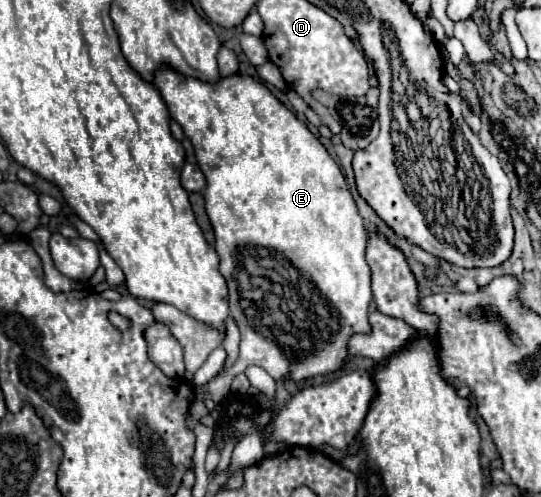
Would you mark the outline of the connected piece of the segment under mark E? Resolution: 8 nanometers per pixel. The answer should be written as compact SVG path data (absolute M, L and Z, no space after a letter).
M161 69L155 75L155 87L159 89L161 97L165 99L171 117L183 127L183 133L191 139L193 147L195 147L195 155L197 155L197 163L203 169L203 175L207 179L207 189L205 189L205 209L207 215L211 219L213 231L215 231L215 251L221 257L221 275L227 281L229 287L229 307L231 307L231 317L235 319L237 327L241 329L241 345L239 345L239 359L237 363L227 371L227 373L219 373L217 377L213 377L209 383L205 385L195 385L193 393L197 401L205 401L211 399L215 403L221 403L225 399L225 395L229 393L231 381L237 373L245 371L249 365L259 365L263 367L275 381L293 381L293 383L305 383L313 377L323 377L329 373L339 371L347 361L349 361L349 353L347 353L347 341L353 333L371 333L371 323L367 319L369 315L369 303L373 299L371 295L371 269L365 261L365 247L367 247L367 231L363 225L363 217L359 215L355 201L349 193L349 187L345 183L345 177L339 169L339 165L329 157L327 149L319 143L319 139L307 129L307 125L303 121L299 121L285 105L281 105L275 95L263 85L257 83L251 77L245 75L231 75L221 79L219 83L211 85L211 83L203 83L199 79L193 77L183 77L177 71L169 71L169 69Z

